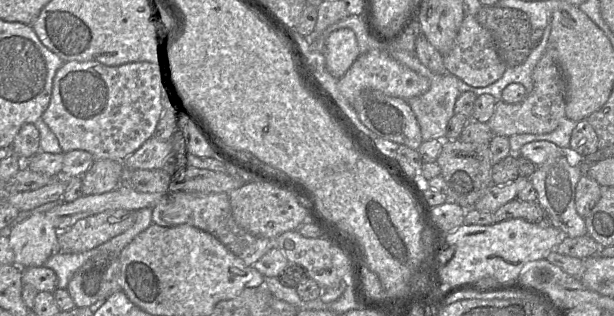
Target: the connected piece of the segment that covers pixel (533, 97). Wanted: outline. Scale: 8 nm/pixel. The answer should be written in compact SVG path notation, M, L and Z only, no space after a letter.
M546 52L538 61L533 74L533 90L517 104L498 101L488 122L494 135L510 137L516 134L546 134L554 131L566 117L566 83L556 60Z

